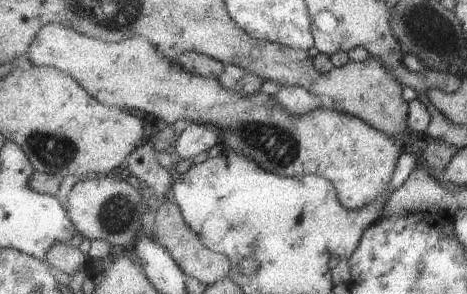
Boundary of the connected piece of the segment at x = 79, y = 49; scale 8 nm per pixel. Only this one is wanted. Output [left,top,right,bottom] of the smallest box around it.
[26,24,403,210]

